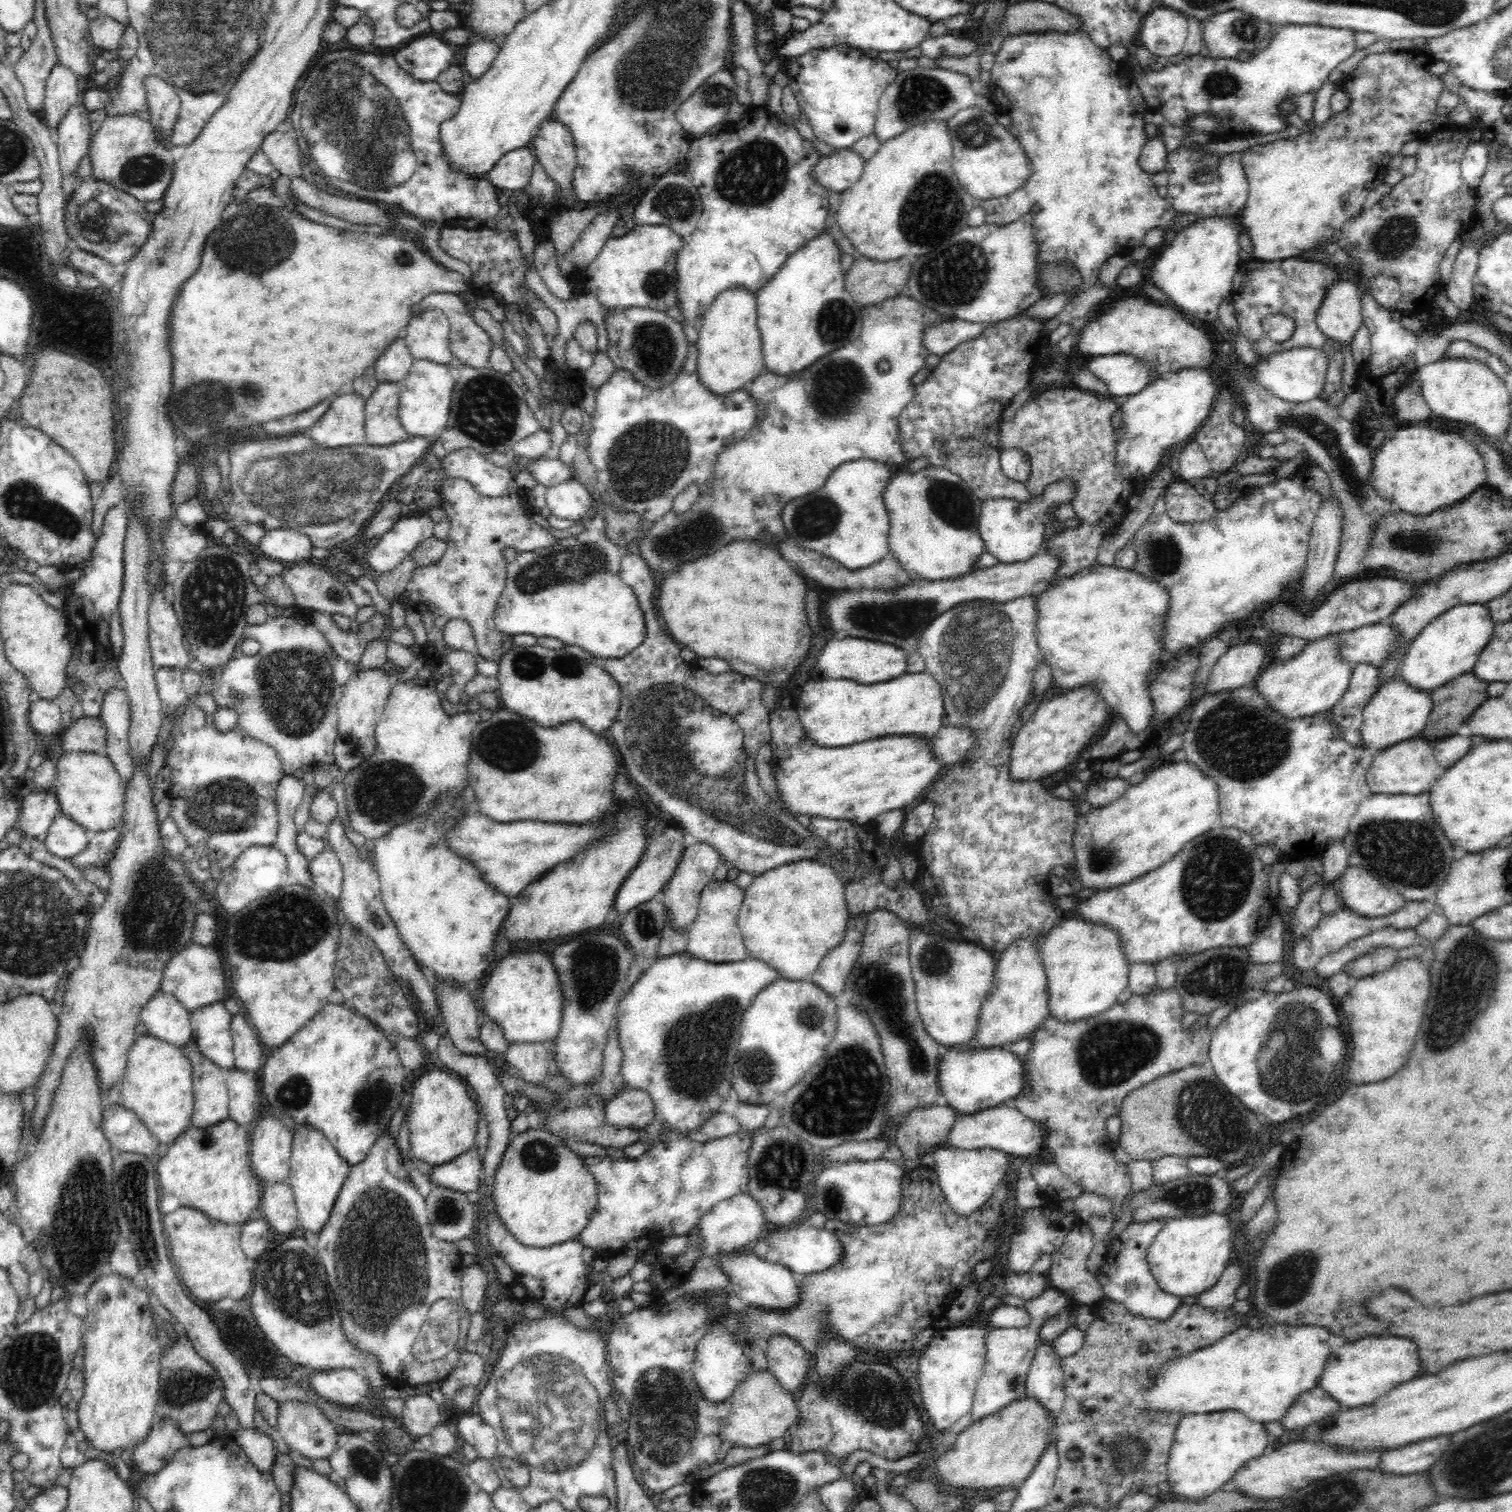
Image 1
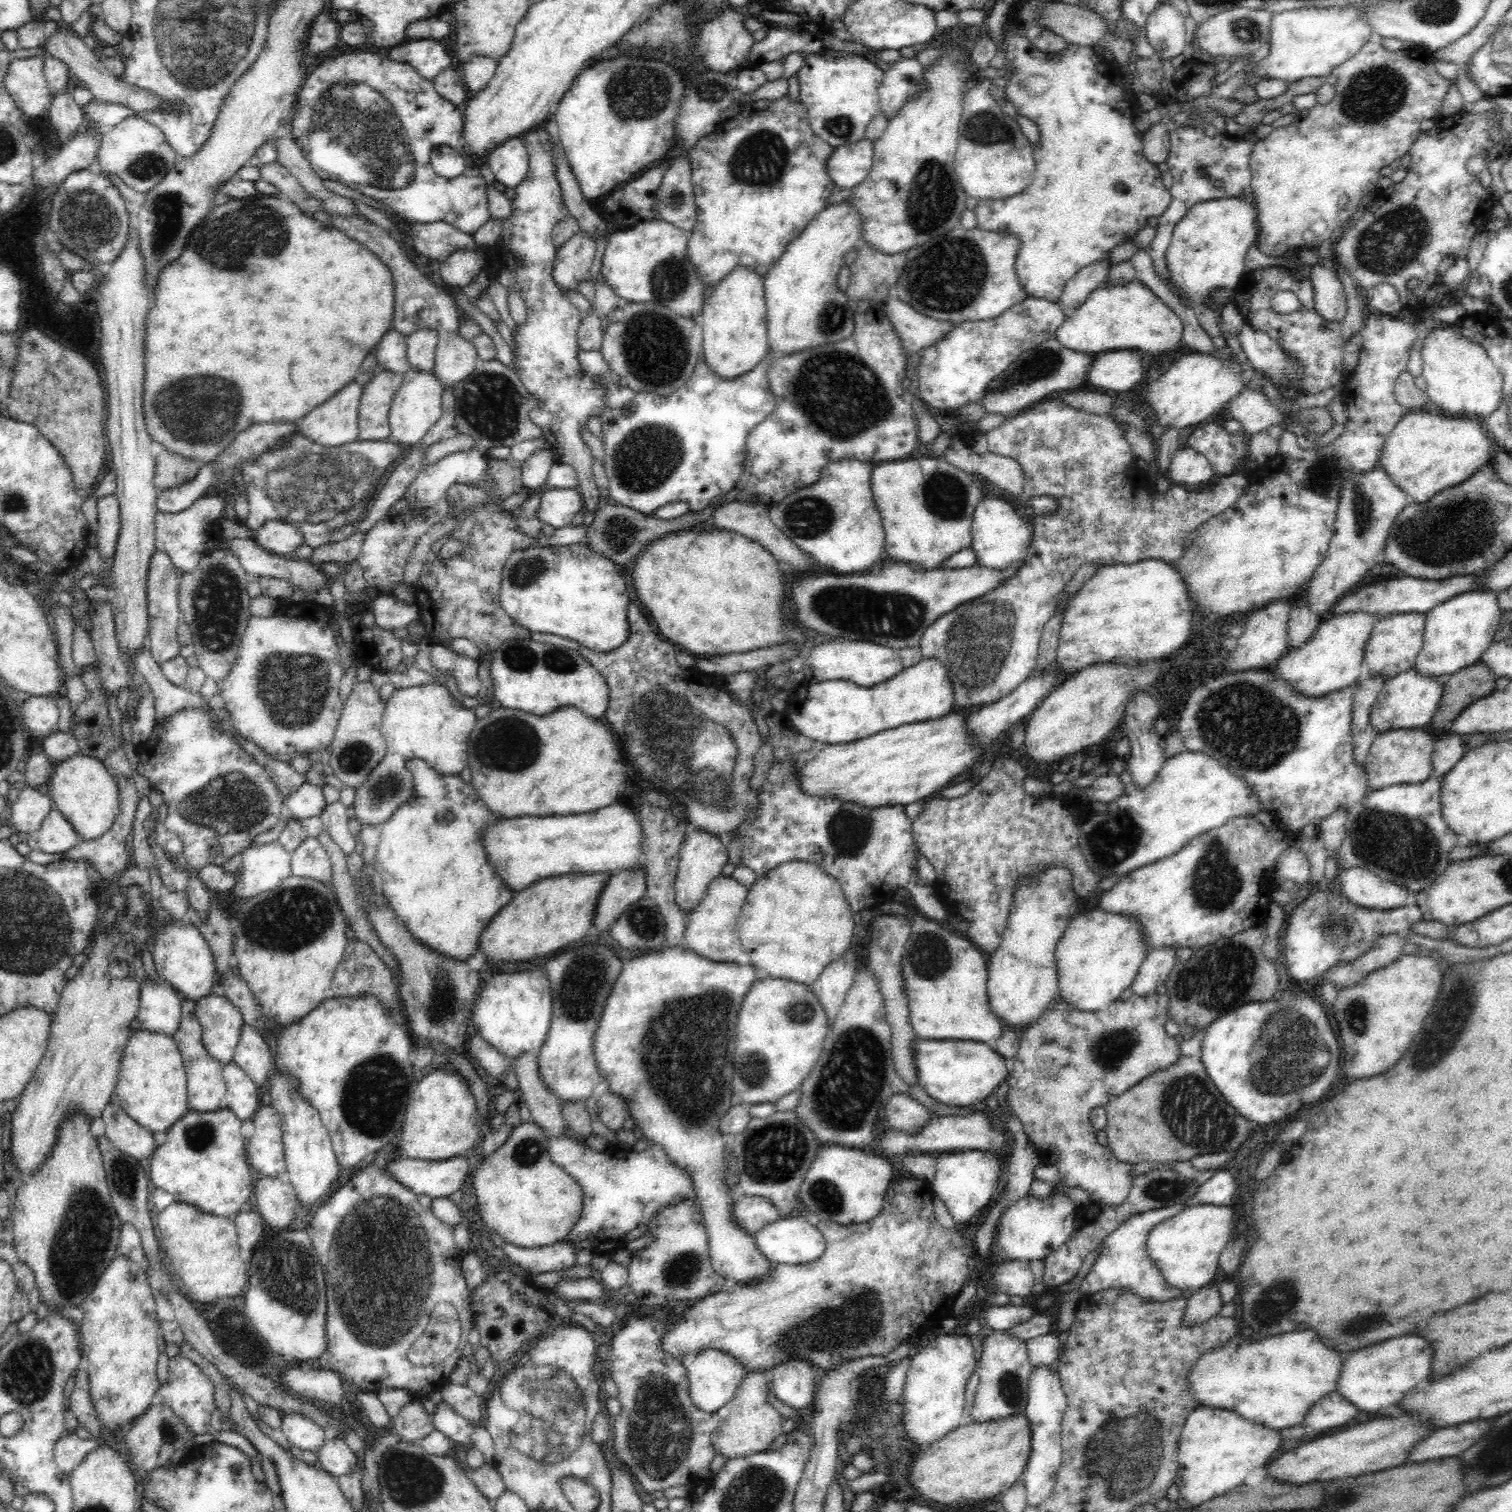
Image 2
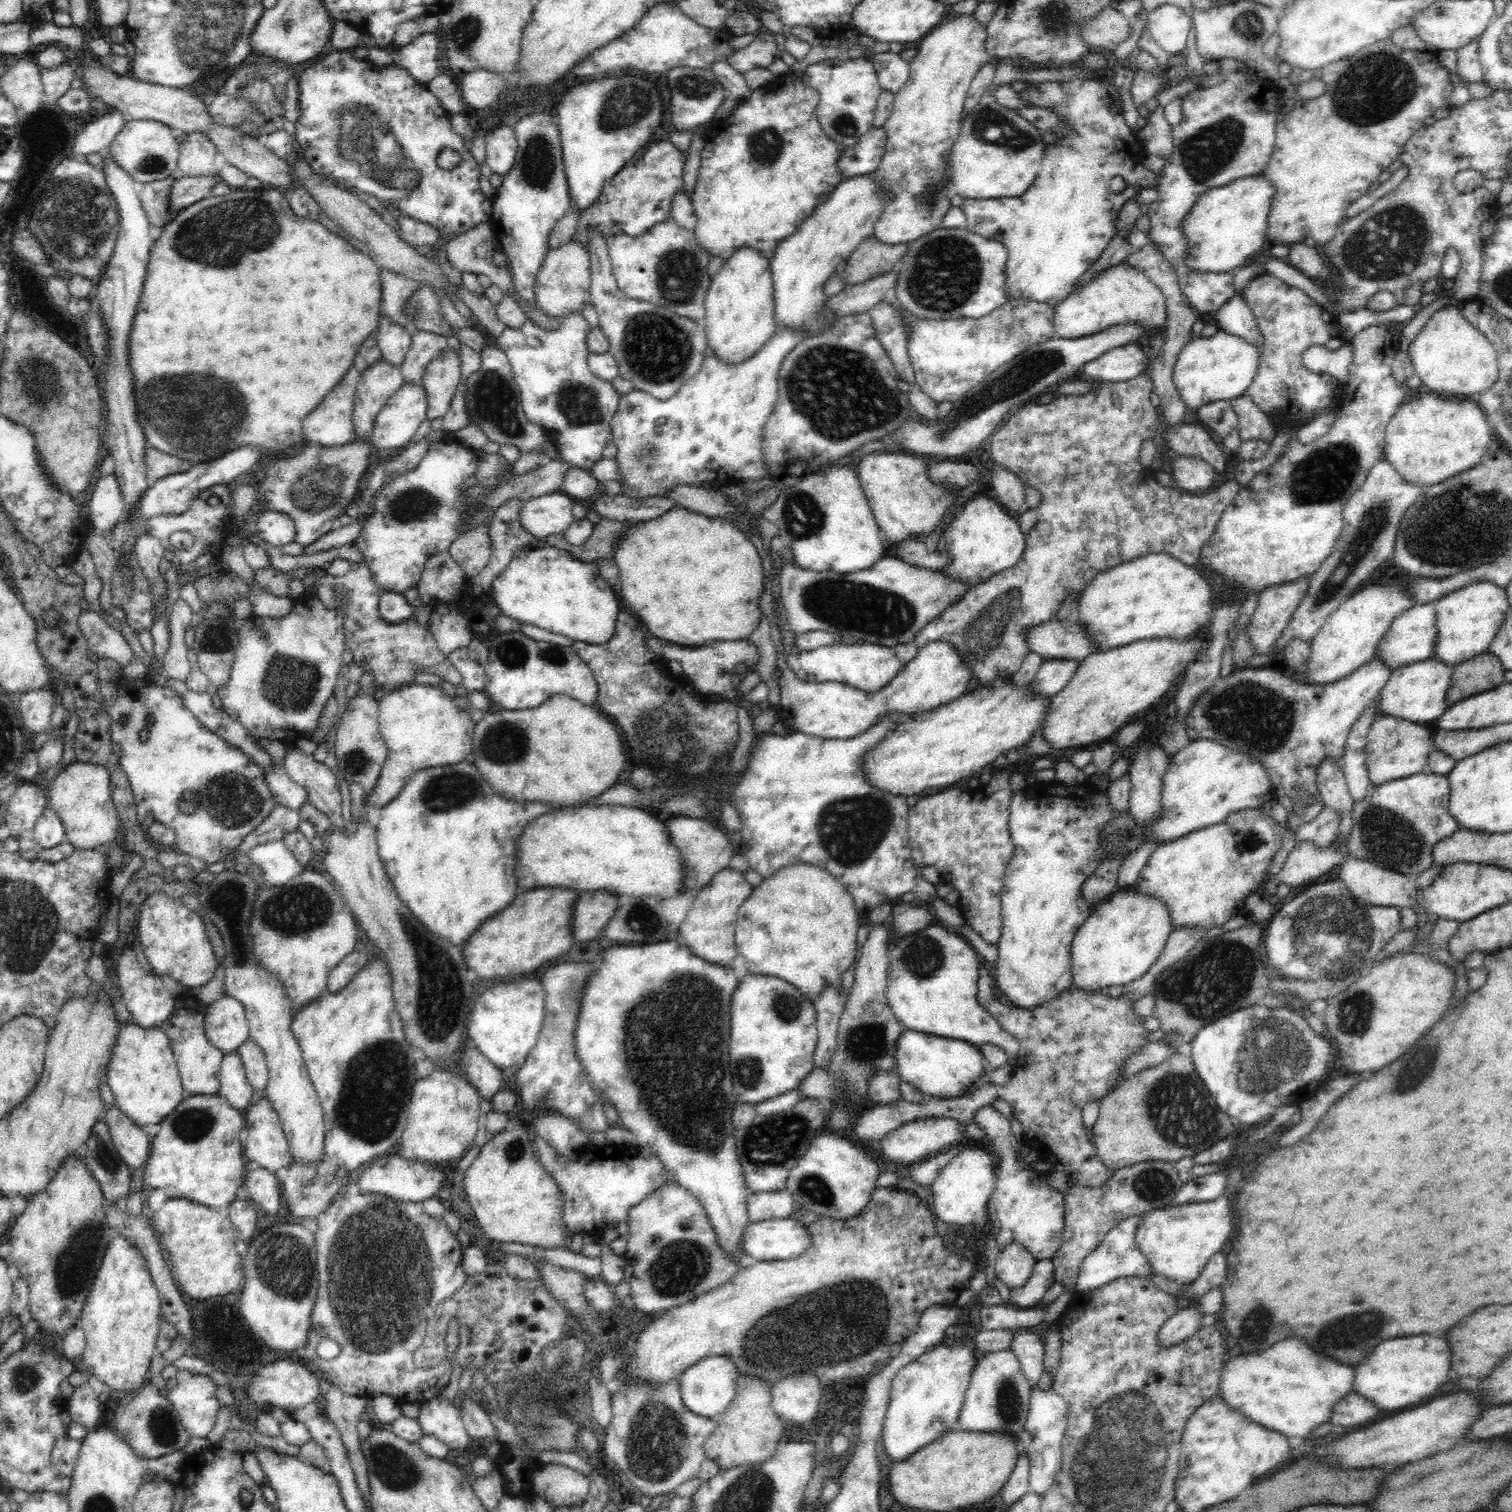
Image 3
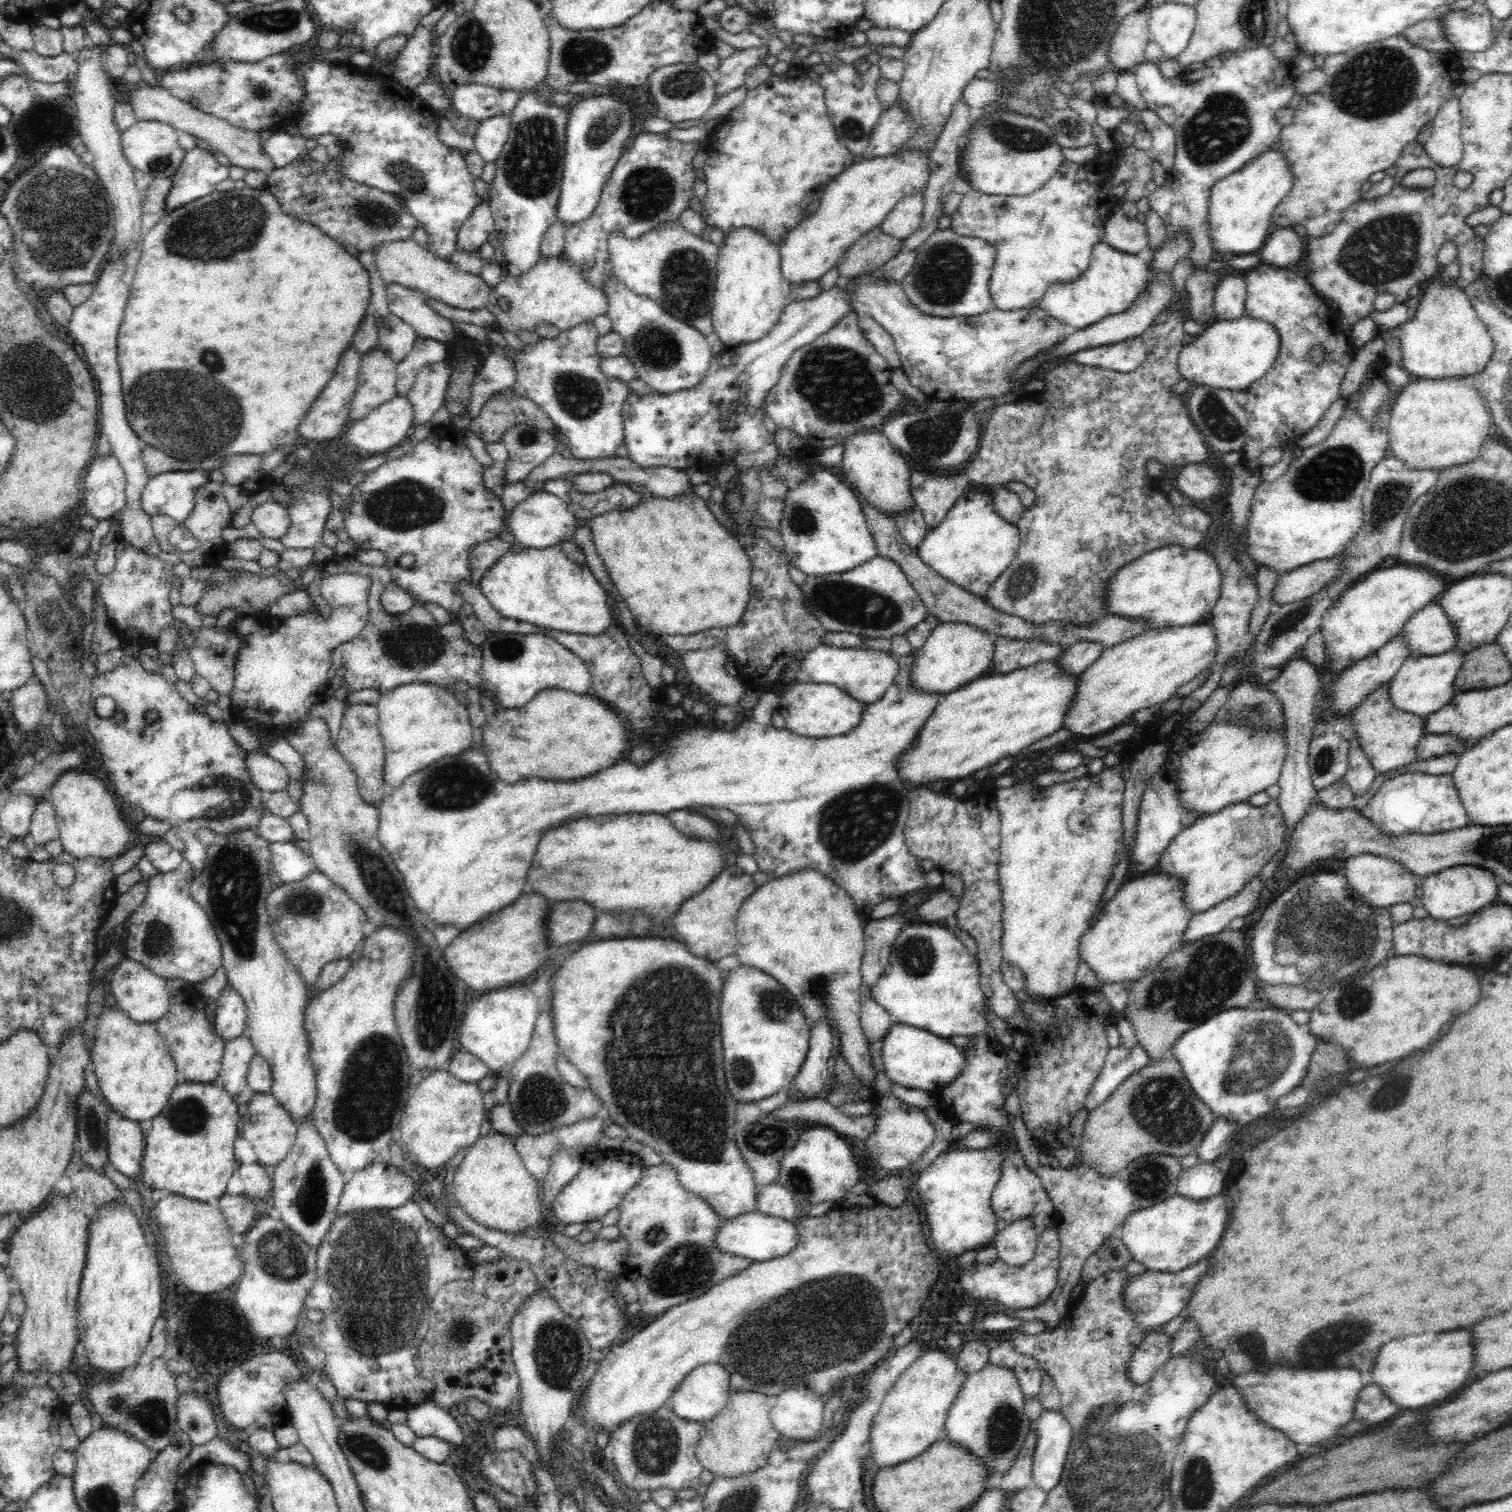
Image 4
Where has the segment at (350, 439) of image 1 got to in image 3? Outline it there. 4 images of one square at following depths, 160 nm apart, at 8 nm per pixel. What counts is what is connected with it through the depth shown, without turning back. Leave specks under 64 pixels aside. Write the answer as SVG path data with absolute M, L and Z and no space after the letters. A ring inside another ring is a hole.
M352 368L346 372L346 376L330 390L328 394L314 407L306 418L303 418L303 438L304 442L318 446L342 446L346 442L353 442L355 428L352 422L352 412L355 404L355 394L360 380L361 372Z

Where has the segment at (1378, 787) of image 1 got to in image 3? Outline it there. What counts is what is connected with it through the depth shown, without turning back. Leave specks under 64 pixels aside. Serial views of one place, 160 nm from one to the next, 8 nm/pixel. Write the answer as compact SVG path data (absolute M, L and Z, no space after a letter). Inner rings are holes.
M1377 707L1374 712L1374 720L1366 734L1365 746L1371 784L1378 786L1416 774L1416 772L1423 772L1428 764L1429 752L1432 750L1433 733L1434 730L1430 725L1384 714Z

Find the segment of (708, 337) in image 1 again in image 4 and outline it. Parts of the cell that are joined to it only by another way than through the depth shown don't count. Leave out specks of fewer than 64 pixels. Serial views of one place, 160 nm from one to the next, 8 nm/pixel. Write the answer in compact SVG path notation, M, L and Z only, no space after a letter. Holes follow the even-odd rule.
M742 226L725 234L721 246L718 246L713 293L715 338L733 348L768 334L790 301L782 276L779 245L751 226Z

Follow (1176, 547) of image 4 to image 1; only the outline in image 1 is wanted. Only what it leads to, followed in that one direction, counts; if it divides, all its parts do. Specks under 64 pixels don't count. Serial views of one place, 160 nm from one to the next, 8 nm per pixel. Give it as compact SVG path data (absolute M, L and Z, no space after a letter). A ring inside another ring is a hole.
M1093 565L1072 578L1064 578L1054 588L1041 588L1037 596L1037 641L1042 659L1049 664L1053 684L1072 690L1093 684L1114 715L1126 721L1132 733L1147 731L1155 715L1148 692L1148 672L1164 652L1164 619L1169 609L1169 594L1158 581L1148 580L1132 569Z

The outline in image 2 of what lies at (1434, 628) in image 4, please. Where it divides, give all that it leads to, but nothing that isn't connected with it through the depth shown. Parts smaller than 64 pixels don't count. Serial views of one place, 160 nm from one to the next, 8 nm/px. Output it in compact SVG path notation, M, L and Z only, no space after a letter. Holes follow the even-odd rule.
M1424 612L1394 613L1380 619L1372 627L1372 634L1366 643L1365 659L1363 660L1368 664L1372 674L1389 678L1415 666L1415 659L1418 658L1418 654L1422 652L1422 646L1424 646L1424 626Z

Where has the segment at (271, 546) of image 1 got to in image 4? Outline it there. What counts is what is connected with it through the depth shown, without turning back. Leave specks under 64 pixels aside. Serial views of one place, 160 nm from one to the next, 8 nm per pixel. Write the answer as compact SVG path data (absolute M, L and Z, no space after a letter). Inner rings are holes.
M268 500L254 508L252 523L261 537L280 539L287 534L291 521L286 504Z

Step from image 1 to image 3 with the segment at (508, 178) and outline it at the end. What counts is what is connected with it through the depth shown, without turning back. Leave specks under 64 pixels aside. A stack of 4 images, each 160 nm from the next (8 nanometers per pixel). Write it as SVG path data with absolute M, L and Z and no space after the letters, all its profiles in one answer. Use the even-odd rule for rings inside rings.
M496 125L484 136L485 162L492 173L506 175L514 163L517 142L513 128L508 125Z

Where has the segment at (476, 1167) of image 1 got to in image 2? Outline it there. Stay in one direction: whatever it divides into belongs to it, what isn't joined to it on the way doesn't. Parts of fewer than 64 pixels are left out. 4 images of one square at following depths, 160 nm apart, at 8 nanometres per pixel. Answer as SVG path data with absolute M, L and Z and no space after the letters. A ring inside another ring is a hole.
M397 1152L394 1158L390 1159L382 1167L390 1177L394 1177L398 1184L408 1188L416 1196L425 1194L430 1198L448 1197L452 1192L460 1190L464 1178L466 1178L466 1172L470 1170L468 1167L471 1156L460 1155L446 1160L424 1160L418 1158L408 1158L405 1155Z

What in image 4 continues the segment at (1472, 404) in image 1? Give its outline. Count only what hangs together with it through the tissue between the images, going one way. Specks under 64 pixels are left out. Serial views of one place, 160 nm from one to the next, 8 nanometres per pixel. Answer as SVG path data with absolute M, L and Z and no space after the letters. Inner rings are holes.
M1441 272L1430 278L1421 286L1419 302L1413 318L1408 318L1398 328L1402 362L1400 366L1409 375L1420 378L1454 378L1454 376L1470 376L1480 372L1492 356L1492 339L1480 320L1465 289L1457 285L1457 281L1442 280Z

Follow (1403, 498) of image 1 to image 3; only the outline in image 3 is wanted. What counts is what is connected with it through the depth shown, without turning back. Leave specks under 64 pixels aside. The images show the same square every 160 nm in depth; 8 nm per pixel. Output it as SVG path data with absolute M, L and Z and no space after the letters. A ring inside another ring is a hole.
M1420 390L1400 404L1385 430L1384 458L1408 481L1428 487L1456 476L1476 466L1495 442L1493 429L1487 423L1485 412L1470 398L1457 396L1442 397L1429 391Z

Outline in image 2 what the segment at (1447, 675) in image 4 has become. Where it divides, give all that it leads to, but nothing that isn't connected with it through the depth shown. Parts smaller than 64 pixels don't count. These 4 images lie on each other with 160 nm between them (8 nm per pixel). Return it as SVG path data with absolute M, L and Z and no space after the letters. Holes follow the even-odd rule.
M1413 666L1410 670L1385 679L1383 689L1371 708L1370 724L1377 732L1398 730L1398 728L1428 728L1429 722L1438 710L1443 695L1444 679L1426 676Z

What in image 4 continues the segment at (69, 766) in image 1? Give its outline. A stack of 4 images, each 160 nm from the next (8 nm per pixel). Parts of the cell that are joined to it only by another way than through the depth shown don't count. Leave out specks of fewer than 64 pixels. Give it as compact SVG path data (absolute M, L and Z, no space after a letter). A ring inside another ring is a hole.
M72 770L60 775L49 788L47 799L55 808L59 839L64 852L77 859L114 859L126 850L130 838L128 826L116 808L115 798L94 774Z

